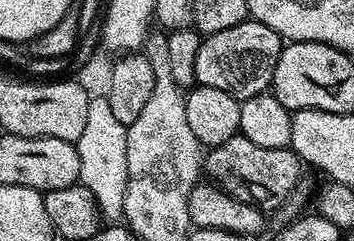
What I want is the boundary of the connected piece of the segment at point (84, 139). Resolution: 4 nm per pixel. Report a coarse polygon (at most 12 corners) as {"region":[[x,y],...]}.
{"region":[[108,95],[87,106],[80,183],[109,222],[127,194],[126,127]]}

